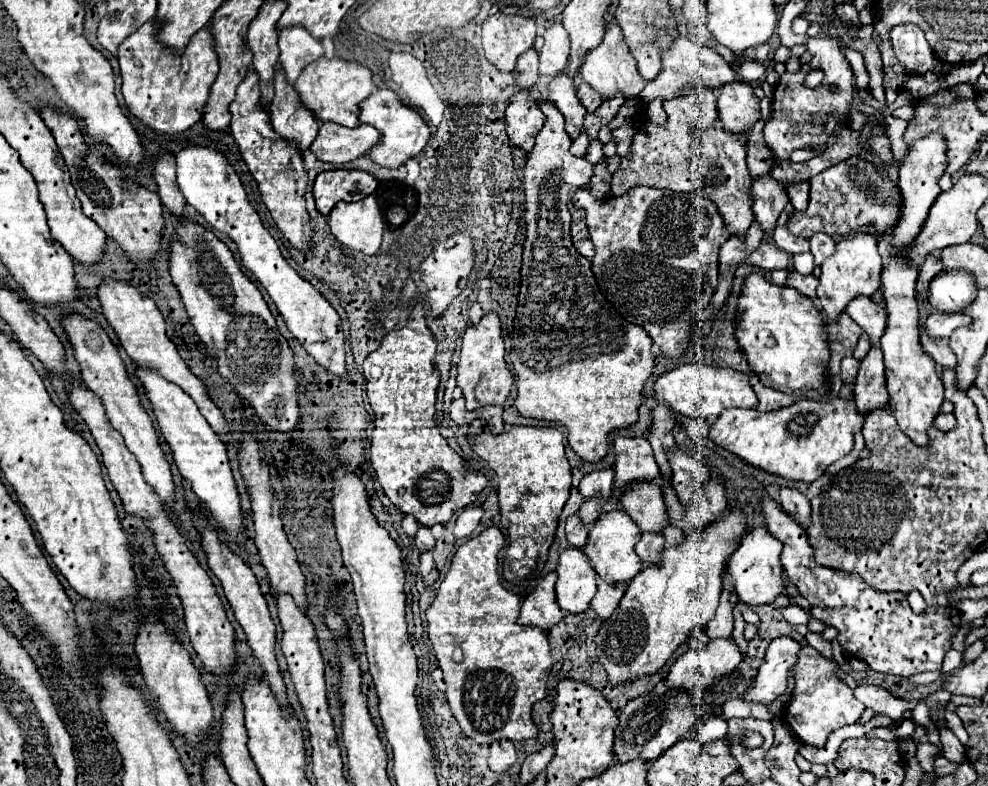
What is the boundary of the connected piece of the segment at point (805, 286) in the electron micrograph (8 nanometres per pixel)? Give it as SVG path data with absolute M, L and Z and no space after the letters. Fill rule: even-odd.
M790 271L788 275L788 287L798 289L806 297L816 297L816 287L818 287L818 277L814 275L800 275L798 271Z

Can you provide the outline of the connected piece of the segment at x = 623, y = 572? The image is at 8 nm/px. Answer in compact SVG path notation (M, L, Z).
M614 509L614 511L602 513L598 521L594 521L594 525L588 531L588 543L584 551L590 557L592 567L604 581L614 581L614 583L630 581L642 569L642 561L634 551L634 545L638 543L638 539L640 539L640 529L636 521L632 521L628 513L624 513L624 509Z

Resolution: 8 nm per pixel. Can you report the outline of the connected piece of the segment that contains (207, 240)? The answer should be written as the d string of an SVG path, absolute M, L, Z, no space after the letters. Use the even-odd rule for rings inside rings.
M182 223L176 229L170 275L186 305L190 323L218 363L218 373L250 405L258 419L274 431L290 433L300 425L294 353L280 335L258 287L240 271L230 249L202 225Z

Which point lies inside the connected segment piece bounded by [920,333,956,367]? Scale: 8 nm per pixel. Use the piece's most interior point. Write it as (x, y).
(940, 350)

